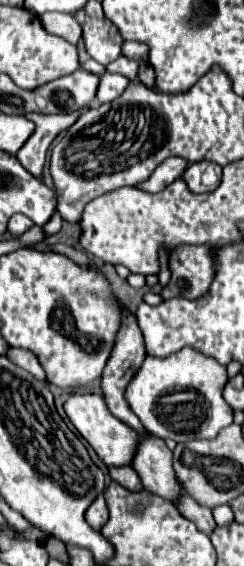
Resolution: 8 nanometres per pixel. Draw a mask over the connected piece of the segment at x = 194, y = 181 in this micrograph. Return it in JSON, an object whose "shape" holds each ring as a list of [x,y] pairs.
{"shape":[[[209,162],[189,164],[189,166],[187,166],[187,170],[185,170],[185,174],[183,174],[183,180],[187,182],[189,190],[191,190],[191,192],[195,192],[195,194],[211,192],[211,190],[213,190],[213,186],[203,186],[203,184],[201,184],[201,176],[203,176],[203,172],[205,172],[207,164],[209,164]]]}

